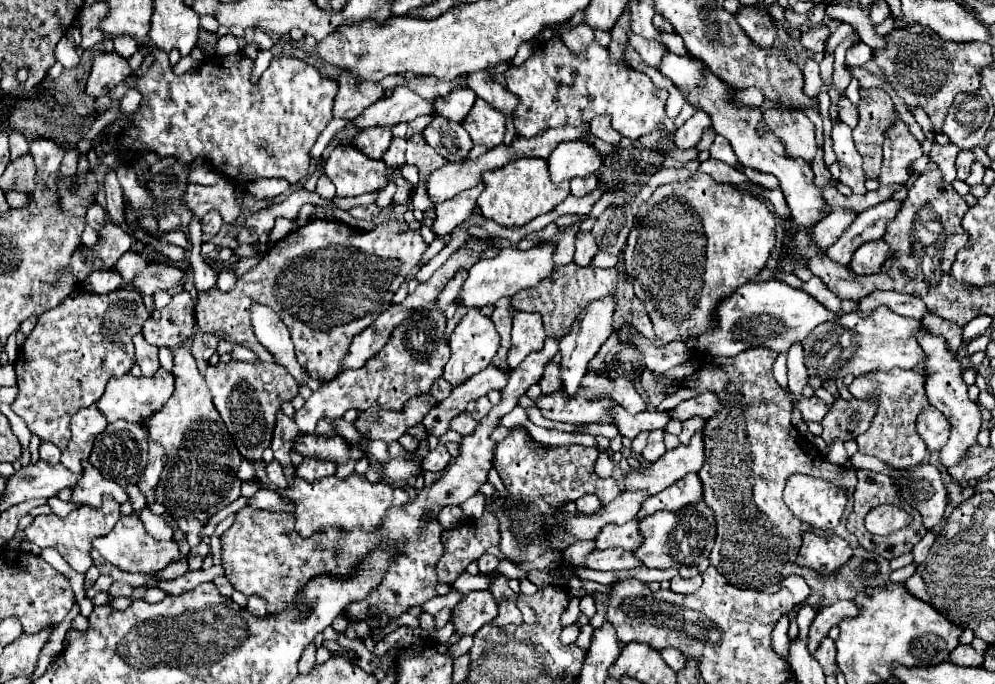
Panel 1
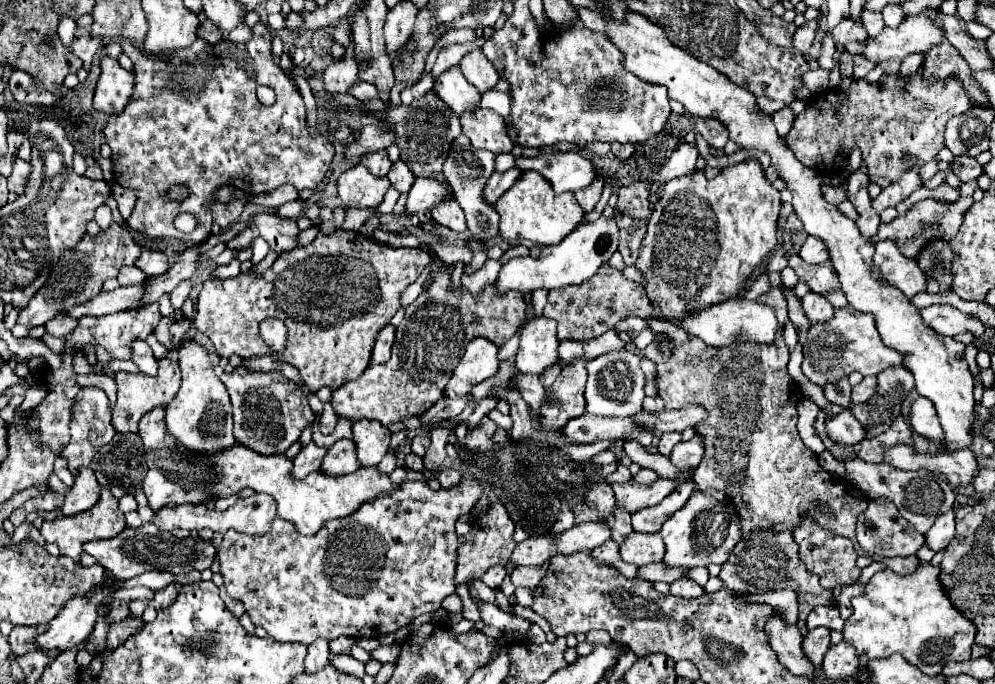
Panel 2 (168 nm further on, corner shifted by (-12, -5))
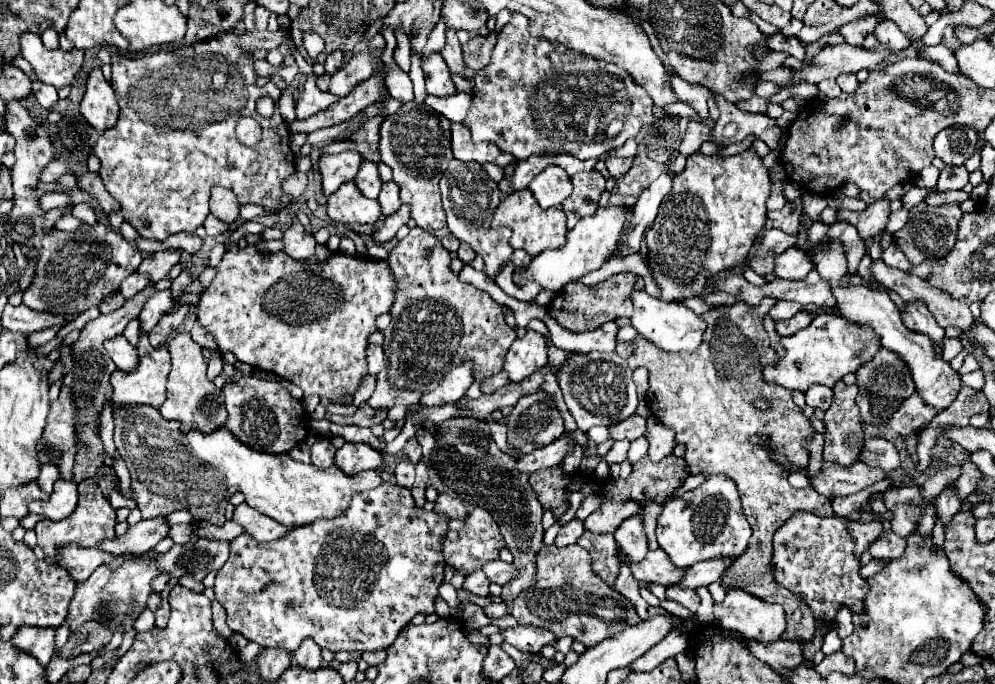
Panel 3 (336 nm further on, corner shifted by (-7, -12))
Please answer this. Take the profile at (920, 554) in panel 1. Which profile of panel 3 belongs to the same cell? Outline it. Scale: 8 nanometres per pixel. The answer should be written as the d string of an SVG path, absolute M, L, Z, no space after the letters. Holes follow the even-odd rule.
M947 488L945 492L939 494L939 498L935 502L935 508L937 508L937 520L941 520L943 526L947 526L947 522L951 522L951 518L961 510L961 502L953 494L953 490Z

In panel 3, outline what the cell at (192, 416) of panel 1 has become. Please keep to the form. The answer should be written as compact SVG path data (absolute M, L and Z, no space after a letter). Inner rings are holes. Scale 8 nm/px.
M181 332L167 344L167 350L171 354L171 372L167 380L167 400L159 408L161 416L165 420L179 420L183 434L191 430L209 434L223 428L227 420L223 394L211 380L207 380L207 364L203 360L201 346L191 340L189 332Z

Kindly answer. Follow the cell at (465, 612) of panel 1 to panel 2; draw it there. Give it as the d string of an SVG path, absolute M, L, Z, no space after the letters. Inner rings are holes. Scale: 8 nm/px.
M484 603L482 609L480 609L480 615L482 615L482 621L486 625L492 625L492 627L498 627L502 631L506 631L508 635L510 633L520 633L520 631L528 631L530 629L530 621L526 619L520 619L520 617L514 617L502 609L498 609L496 605L490 605L490 603Z

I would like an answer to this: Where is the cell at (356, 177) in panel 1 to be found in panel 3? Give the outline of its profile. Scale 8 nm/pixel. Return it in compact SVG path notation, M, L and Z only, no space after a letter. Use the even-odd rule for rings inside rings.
M345 182L327 200L327 214L341 224L367 224L381 216L379 200L361 194L355 182Z

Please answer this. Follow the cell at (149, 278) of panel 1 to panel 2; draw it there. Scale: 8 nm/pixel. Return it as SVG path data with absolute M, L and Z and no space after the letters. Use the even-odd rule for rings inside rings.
M144 283L132 285L132 287L118 287L114 291L100 291L94 299L80 303L72 309L64 309L60 313L70 315L74 319L80 319L84 315L94 315L94 317L110 315L110 313L116 313L116 311L124 311L126 307L130 309L130 307L140 305L142 293L144 293Z

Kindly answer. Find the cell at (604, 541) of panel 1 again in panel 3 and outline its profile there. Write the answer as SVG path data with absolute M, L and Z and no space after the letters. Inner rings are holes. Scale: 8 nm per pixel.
M661 548L647 552L641 562L629 562L629 568L635 580L641 582L659 582L671 586L673 582L677 582L677 578L681 578L681 570L677 570L669 562L669 556Z

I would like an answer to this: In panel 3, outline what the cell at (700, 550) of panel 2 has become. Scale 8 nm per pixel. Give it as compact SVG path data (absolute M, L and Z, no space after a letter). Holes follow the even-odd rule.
M723 474L707 478L699 488L681 498L667 500L657 518L657 542L677 568L689 568L703 560L739 558L747 550L751 526L743 516L737 486Z

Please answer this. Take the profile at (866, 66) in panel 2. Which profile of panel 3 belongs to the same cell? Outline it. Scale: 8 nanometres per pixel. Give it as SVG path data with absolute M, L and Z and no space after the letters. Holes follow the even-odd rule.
M841 74L837 76L837 84L841 86L843 92L855 92L859 88L859 80L855 74Z

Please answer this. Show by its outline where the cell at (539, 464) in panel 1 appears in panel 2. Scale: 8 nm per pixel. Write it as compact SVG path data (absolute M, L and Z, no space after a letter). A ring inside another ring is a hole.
M616 507L616 513L610 515L610 519L608 519L608 525L610 525L610 529L612 529L612 539L614 539L618 545L622 543L622 539L626 539L628 533L632 533L633 531L631 516L632 514L620 509L620 507Z

